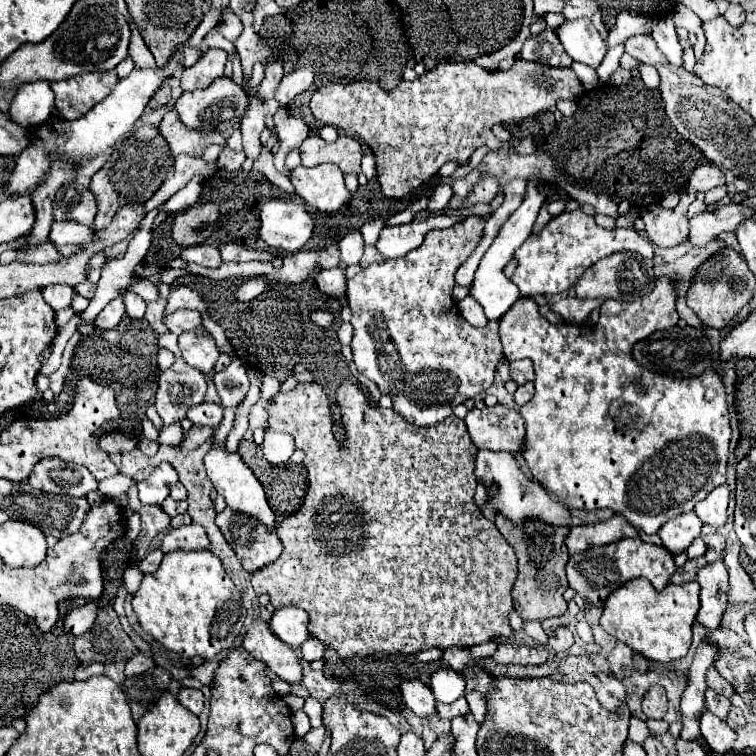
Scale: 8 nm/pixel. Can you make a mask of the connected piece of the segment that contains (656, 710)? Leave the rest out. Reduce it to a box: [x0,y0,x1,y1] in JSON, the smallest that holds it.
[642,685,668,719]

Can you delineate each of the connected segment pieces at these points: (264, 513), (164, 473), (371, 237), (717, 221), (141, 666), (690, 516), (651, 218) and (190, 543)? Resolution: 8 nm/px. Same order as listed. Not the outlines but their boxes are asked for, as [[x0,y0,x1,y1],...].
[[204,449,276,533],[138,463,178,505],[360,219,386,245],[688,205,754,247],[126,655,156,677],[658,513,702,555],[642,187,696,247],[160,523,210,553]]

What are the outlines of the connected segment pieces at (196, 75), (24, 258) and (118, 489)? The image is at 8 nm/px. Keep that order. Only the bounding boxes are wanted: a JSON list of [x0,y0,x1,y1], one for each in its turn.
[[182,49,228,91],[16,241,62,265],[98,473,133,498]]

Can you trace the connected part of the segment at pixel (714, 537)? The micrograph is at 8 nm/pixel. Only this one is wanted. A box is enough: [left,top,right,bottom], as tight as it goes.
[703,532,726,553]

